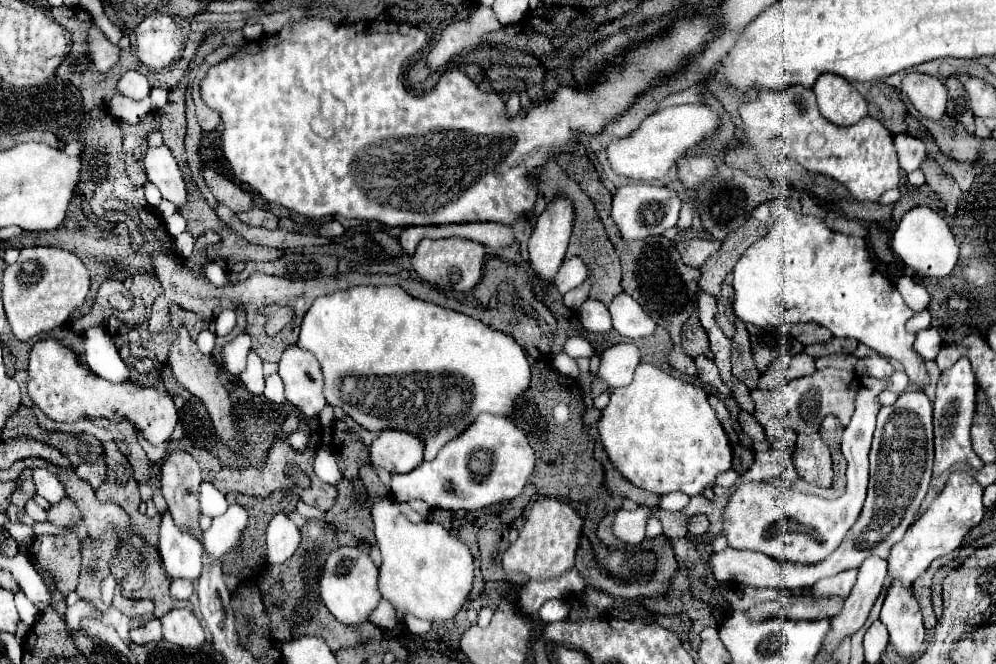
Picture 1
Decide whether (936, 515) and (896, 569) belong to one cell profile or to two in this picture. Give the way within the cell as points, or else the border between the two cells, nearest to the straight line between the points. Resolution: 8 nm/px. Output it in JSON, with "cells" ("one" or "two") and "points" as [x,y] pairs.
{"cells":"one","points":[[907,571]]}

